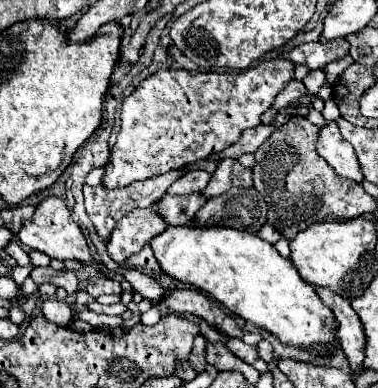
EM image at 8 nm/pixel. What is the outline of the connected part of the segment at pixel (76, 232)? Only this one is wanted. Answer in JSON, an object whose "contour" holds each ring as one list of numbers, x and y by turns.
{"contour":[[47,197,43,203,39,203,33,219,29,219,29,221,23,223,23,229,17,233,17,239,21,239,23,245,27,245,27,247,31,247,35,251,41,251,45,255,49,255,51,259,61,259,61,261,75,259,75,261,81,261,85,265,95,267,103,275,115,275,103,263,95,261,95,257,91,253,91,247,89,247,89,243,87,243,81,227,71,217,69,207,59,197]]}

